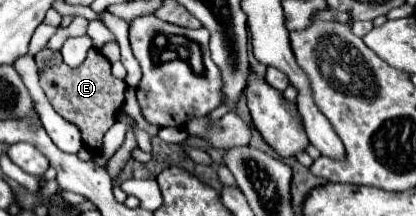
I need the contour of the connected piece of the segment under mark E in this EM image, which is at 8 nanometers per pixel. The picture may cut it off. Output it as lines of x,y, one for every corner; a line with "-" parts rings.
49,48
37,52
35,60
37,64
45,64
39,66
39,82
55,112
65,120
73,122
75,126
79,126
83,142
89,150
101,150
103,136
115,124
115,114
123,106
123,94
127,88
123,80
117,80
111,74
111,62
107,62
107,58
103,58
103,54
95,48
87,52
87,58
79,68
67,66
63,58
57,52
51,52

